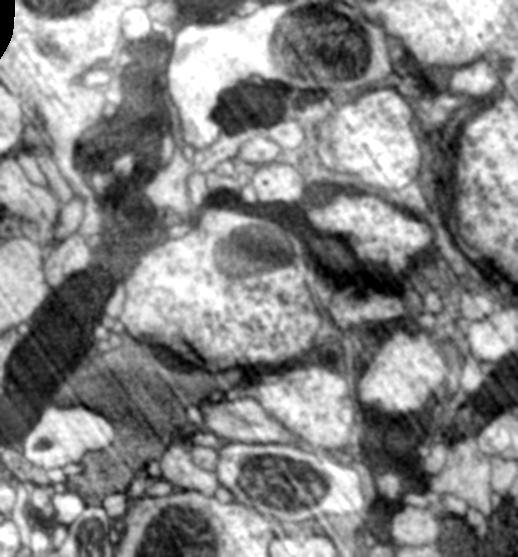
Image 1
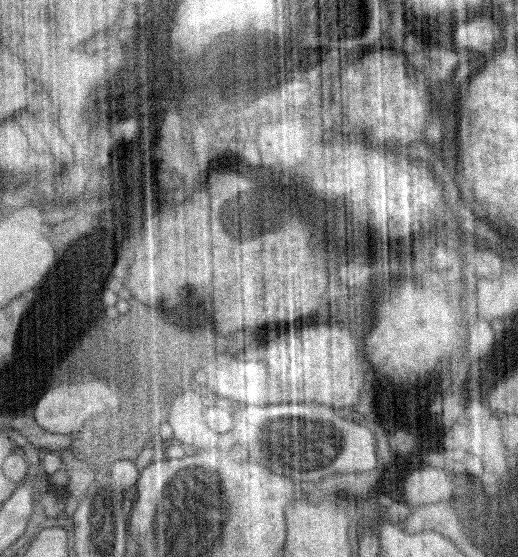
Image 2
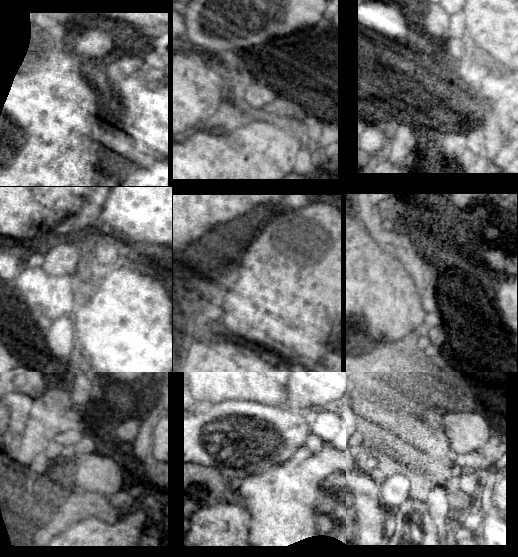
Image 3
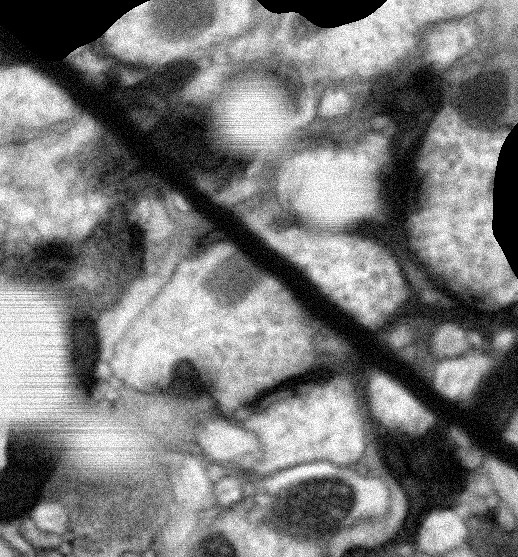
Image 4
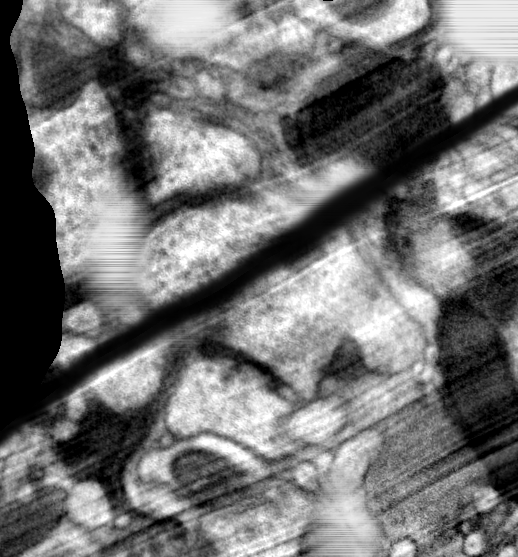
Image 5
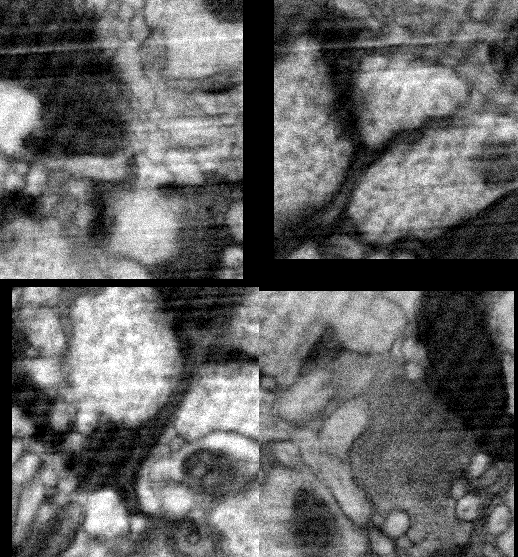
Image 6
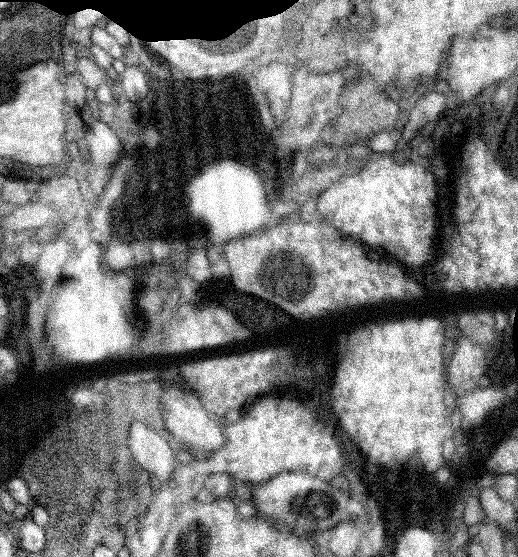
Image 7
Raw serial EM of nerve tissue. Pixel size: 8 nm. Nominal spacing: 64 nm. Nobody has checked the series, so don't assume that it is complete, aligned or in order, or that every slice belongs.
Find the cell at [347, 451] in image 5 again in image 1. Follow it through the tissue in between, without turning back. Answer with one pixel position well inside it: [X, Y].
[178, 469]

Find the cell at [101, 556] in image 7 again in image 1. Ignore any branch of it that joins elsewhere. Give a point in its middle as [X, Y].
[117, 503]

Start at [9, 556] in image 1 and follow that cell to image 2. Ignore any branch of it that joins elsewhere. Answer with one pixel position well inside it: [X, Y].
[11, 521]

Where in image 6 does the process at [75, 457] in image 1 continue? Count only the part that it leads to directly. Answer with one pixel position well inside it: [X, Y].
[479, 462]

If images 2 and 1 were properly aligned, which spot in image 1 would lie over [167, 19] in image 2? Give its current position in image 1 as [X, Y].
[166, 55]

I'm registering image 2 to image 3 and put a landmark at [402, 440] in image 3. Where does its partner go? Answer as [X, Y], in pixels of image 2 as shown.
[120, 426]

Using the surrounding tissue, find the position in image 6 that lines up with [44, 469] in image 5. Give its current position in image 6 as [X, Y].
[59, 485]

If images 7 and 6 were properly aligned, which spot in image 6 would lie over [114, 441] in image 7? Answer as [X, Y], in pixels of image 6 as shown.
[385, 413]

